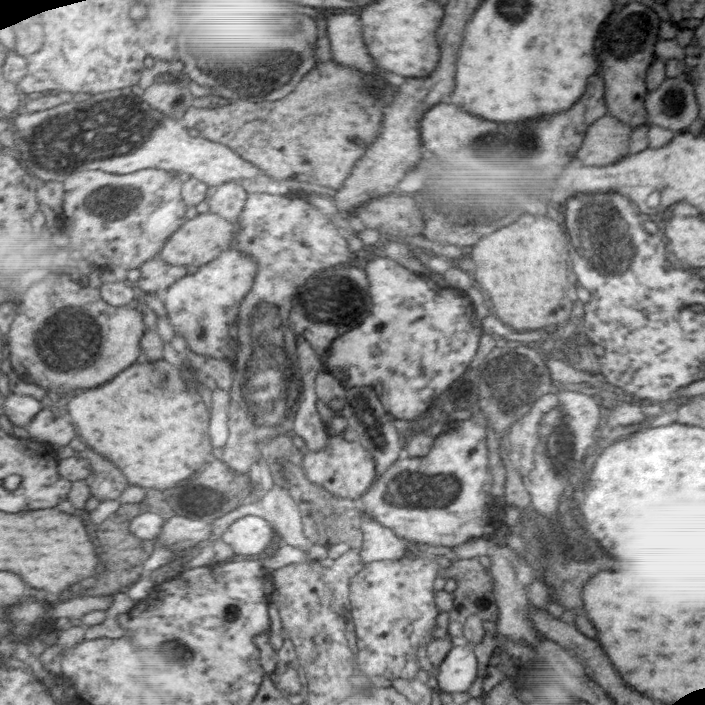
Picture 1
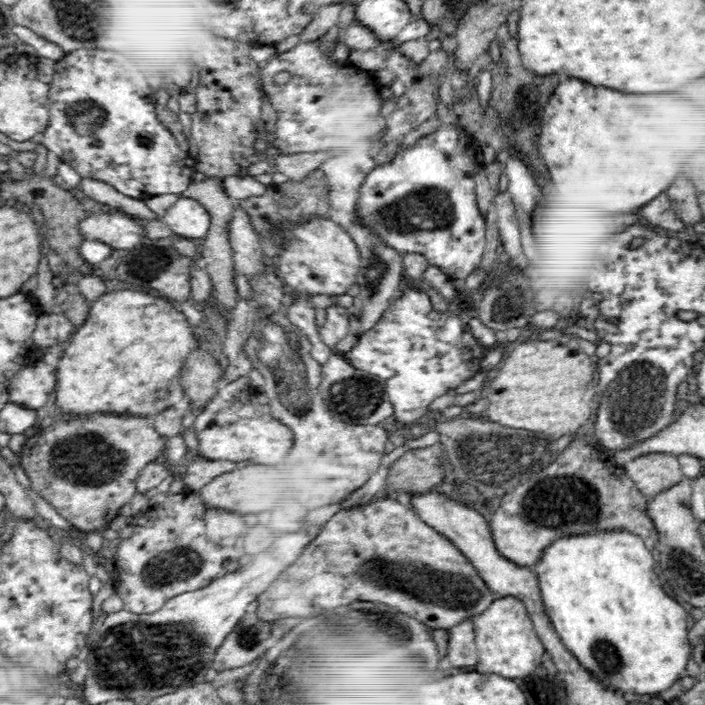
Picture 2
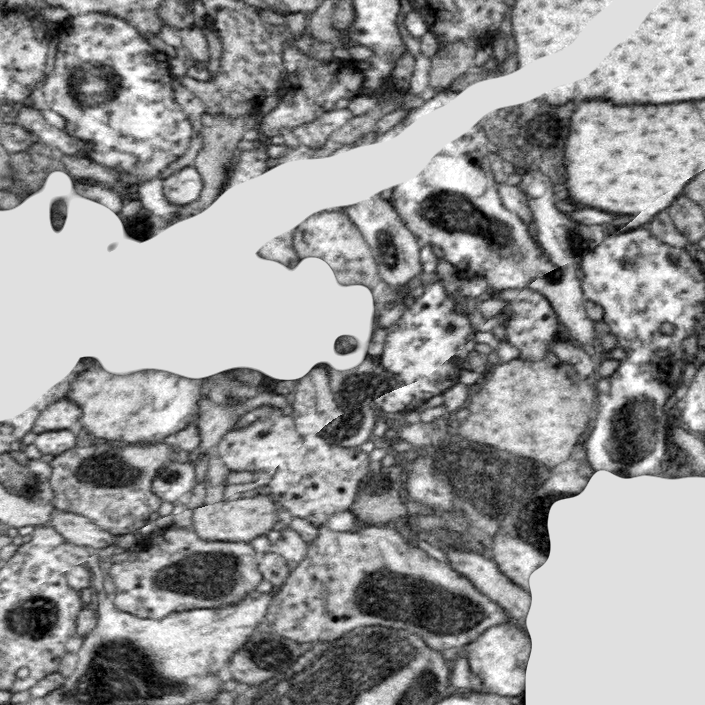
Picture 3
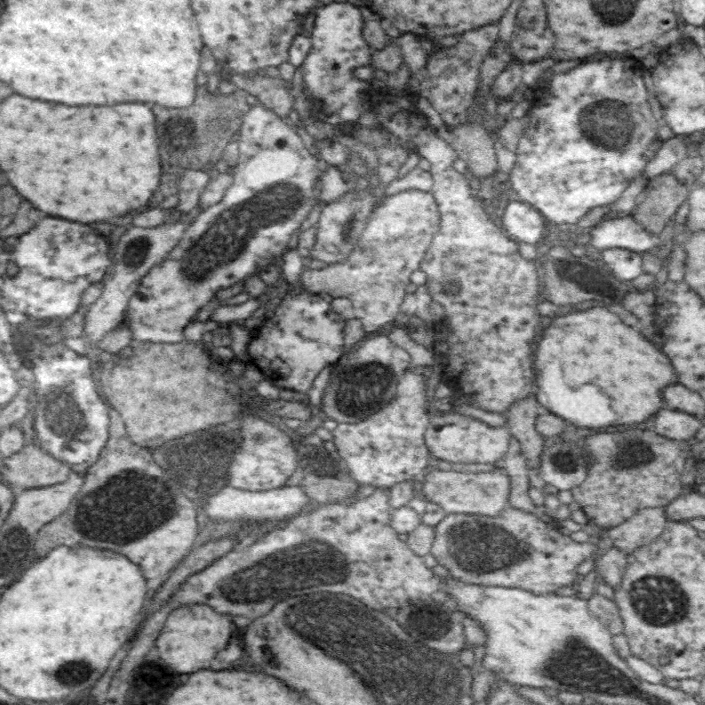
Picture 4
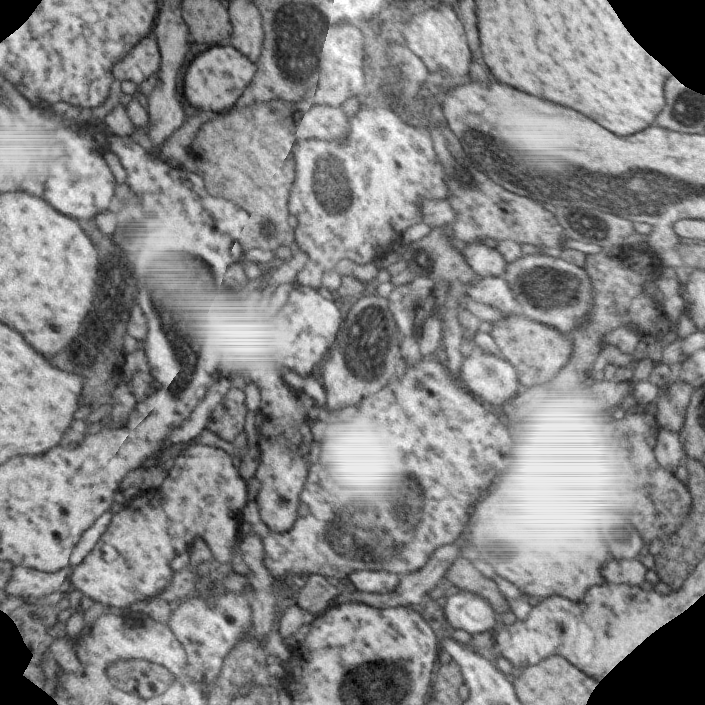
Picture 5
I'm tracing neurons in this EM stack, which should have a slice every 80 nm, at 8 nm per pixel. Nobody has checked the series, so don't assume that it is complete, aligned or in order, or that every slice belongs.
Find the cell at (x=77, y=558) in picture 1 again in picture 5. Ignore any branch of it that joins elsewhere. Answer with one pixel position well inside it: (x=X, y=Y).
(x=565, y=701)

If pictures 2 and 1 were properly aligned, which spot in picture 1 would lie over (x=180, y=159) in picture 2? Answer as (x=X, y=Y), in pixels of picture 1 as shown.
(x=263, y=590)

